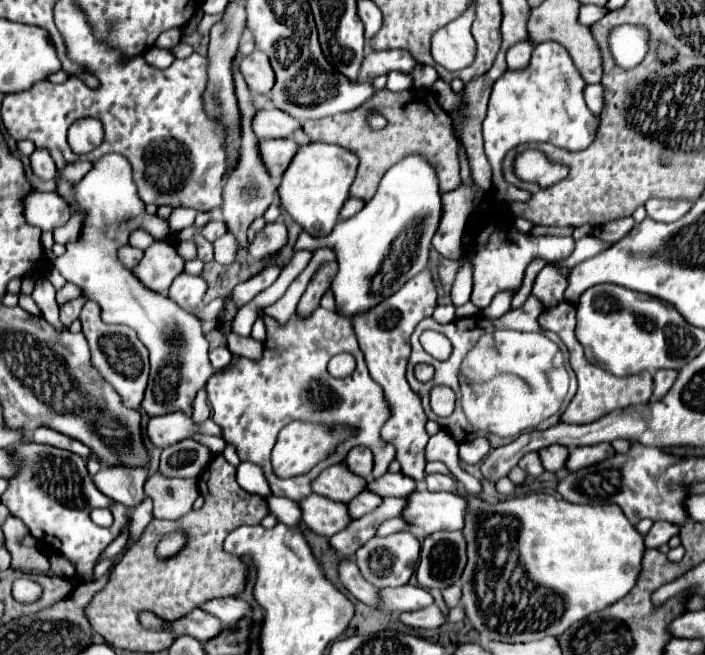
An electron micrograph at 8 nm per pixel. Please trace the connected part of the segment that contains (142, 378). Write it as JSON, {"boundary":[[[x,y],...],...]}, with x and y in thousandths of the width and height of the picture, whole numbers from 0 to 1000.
{"boundary":[[[123,460],[118,466],[112,490],[118,493],[118,511],[129,533],[129,557],[143,569],[143,576],[149,576],[149,582],[155,582],[155,588],[160,588],[172,612],[177,612],[177,621],[197,624],[211,576],[211,545],[194,508],[177,496],[146,493],[140,484],[140,466],[135,460]]]}

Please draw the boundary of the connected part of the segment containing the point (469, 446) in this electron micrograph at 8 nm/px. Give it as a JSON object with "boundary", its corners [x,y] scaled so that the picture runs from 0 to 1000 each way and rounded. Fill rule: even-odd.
{"boundary":[[[674,667],[674,670],[651,679],[651,701],[662,710],[674,710],[674,707],[682,707],[688,701],[694,685],[696,682],[694,682],[694,673],[688,667]]]}

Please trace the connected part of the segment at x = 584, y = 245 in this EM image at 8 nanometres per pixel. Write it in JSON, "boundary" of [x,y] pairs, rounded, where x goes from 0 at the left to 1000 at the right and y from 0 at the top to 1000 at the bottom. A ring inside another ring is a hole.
{"boundary":[[[835,359],[816,368],[816,377],[811,388],[801,397],[786,402],[794,408],[811,411],[816,405],[827,400],[830,395],[843,392],[852,383],[861,380],[861,371],[852,371],[852,366],[844,360]]]}

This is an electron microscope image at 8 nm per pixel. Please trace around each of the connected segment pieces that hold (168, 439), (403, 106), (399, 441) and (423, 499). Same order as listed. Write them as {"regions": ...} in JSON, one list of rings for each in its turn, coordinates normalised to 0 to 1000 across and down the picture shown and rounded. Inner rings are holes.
{"regions":[[[[243,631],[231,637],[214,637],[209,646],[209,667],[220,682],[240,682],[274,661],[291,661],[291,664],[308,664],[313,667],[313,652],[294,640],[288,649],[277,649],[271,637],[260,631]]],[[[549,136],[549,145],[538,145],[538,139],[532,139],[532,145],[523,154],[518,154],[518,160],[512,160],[501,169],[430,188],[430,200],[438,206],[441,215],[478,218],[478,221],[492,224],[495,231],[506,234],[509,258],[506,258],[506,270],[495,289],[495,301],[515,304],[518,310],[526,307],[535,292],[535,282],[538,282],[540,270],[549,264],[549,258],[555,252],[560,252],[563,246],[569,246],[569,240],[577,240],[580,234],[594,234],[611,252],[617,252],[626,298],[654,285],[648,218],[640,206],[640,179],[626,166],[617,142],[609,136],[603,136],[603,139],[580,136],[580,139],[563,139],[563,142]],[[549,145],[569,145],[569,154],[560,154],[560,148],[549,148]],[[526,163],[540,169],[546,176],[546,182],[549,182],[549,173],[557,176],[557,191],[549,188],[546,197],[526,200],[518,185],[518,173]],[[560,169],[563,169],[563,191],[560,191]]],[[[597,414],[583,429],[577,429],[557,453],[546,456],[535,472],[526,472],[523,478],[501,487],[501,502],[509,521],[509,530],[518,542],[518,554],[523,560],[526,579],[540,588],[546,600],[546,612],[555,618],[555,637],[546,643],[540,661],[543,673],[555,676],[563,689],[563,704],[569,710],[569,722],[577,728],[586,728],[591,737],[603,731],[603,679],[609,673],[609,664],[603,658],[603,631],[597,621],[597,609],[591,600],[583,597],[580,585],[574,582],[574,560],[580,548],[580,515],[589,502],[589,496],[614,478],[620,466],[620,444],[611,429],[609,414]]],[[[597,747],[577,759],[569,792],[580,802],[580,808],[597,808],[600,817],[609,817],[617,811],[657,808],[660,780],[662,768],[657,759],[631,750],[611,753]]]]}

